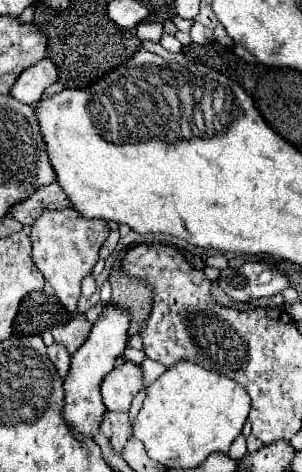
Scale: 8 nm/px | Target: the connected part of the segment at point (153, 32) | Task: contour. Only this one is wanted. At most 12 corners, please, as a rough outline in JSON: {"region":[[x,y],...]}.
{"region":[[140,23],[136,27],[138,39],[154,43],[164,35],[158,23]]}

